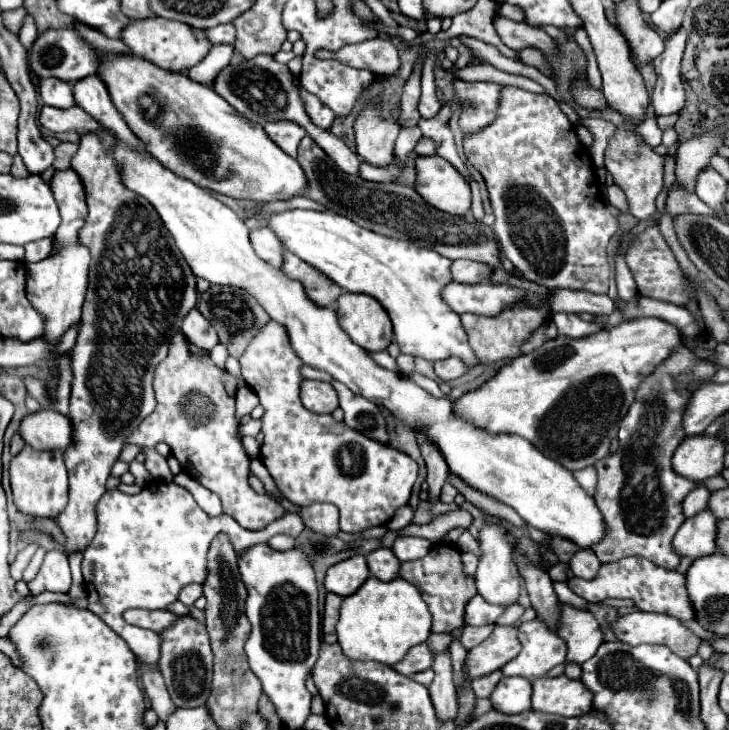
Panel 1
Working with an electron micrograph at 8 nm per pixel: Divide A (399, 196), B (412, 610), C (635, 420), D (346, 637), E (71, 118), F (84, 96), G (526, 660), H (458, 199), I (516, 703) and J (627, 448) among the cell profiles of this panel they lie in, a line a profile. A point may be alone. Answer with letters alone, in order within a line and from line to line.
A
B D
C J
E
F
G
H
I

